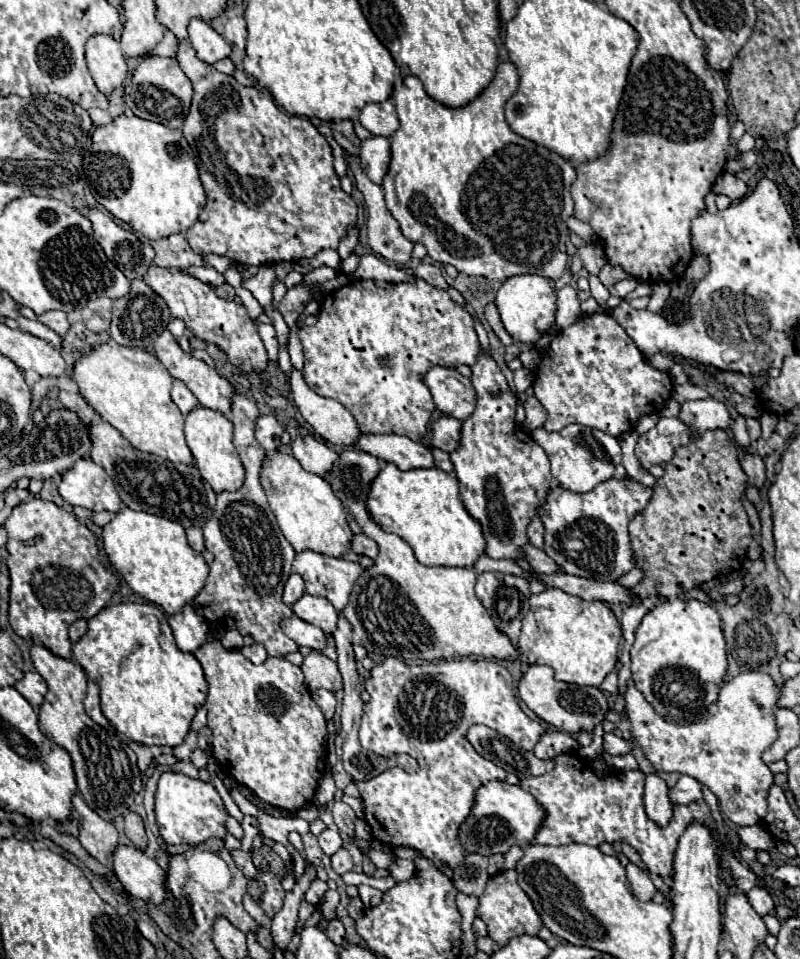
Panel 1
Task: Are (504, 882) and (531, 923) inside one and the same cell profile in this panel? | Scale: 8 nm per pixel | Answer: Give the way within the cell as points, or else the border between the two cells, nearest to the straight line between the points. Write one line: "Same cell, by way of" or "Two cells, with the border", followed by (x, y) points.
Same cell, by way of (528, 912)

